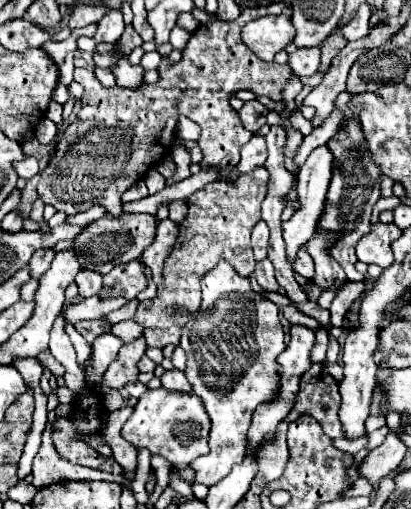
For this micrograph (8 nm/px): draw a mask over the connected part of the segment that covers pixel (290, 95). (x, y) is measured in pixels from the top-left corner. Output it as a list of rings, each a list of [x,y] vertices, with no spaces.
[[[291,78],[289,80],[289,86],[285,86],[285,94],[283,94],[283,102],[287,104],[287,110],[285,110],[285,114],[281,114],[283,118],[289,118],[289,112],[295,108],[295,96],[301,92],[301,80],[299,78]]]

